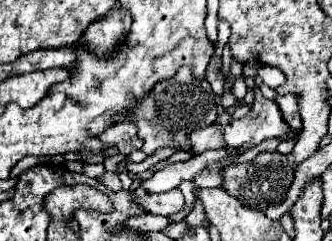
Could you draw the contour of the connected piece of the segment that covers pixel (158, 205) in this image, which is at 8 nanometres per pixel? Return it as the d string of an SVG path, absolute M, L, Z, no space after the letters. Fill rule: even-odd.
M179 188L169 190L169 192L161 192L161 194L145 194L145 196L133 194L131 202L137 204L147 214L169 216L169 214L183 210L183 194Z

